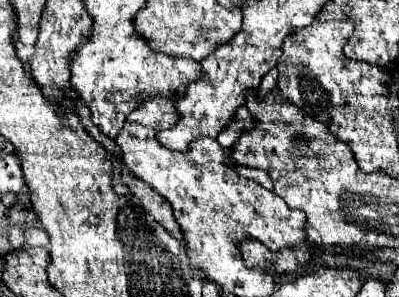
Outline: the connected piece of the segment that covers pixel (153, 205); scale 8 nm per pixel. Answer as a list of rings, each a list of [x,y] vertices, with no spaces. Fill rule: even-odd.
[[[128,170],[122,172],[122,178],[124,182],[130,186],[130,192],[142,202],[144,210],[150,212],[158,224],[162,224],[176,240],[182,240],[182,232],[180,232],[180,226],[176,224],[174,216],[172,216],[172,208],[168,204],[166,198],[162,198],[158,192],[154,192],[146,182],[134,178]]]

